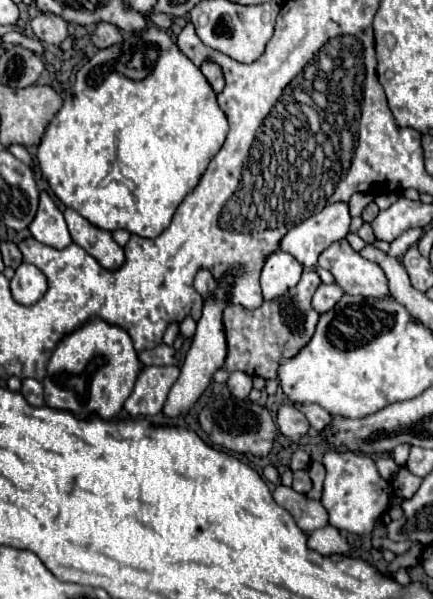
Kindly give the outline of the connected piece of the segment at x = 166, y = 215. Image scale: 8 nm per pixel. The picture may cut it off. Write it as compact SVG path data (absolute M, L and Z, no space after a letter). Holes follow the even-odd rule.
M149 27L143 33L131 35L123 45L97 51L77 71L77 81L65 93L63 107L43 133L37 147L37 161L57 199L83 215L91 225L111 233L125 229L153 239L169 227L177 205L199 183L203 169L207 169L211 157L221 149L227 129L227 117L219 109L217 95L199 67L179 53L167 31ZM139 47L155 47L157 61L143 79L131 79L127 59L131 49L137 51Z

